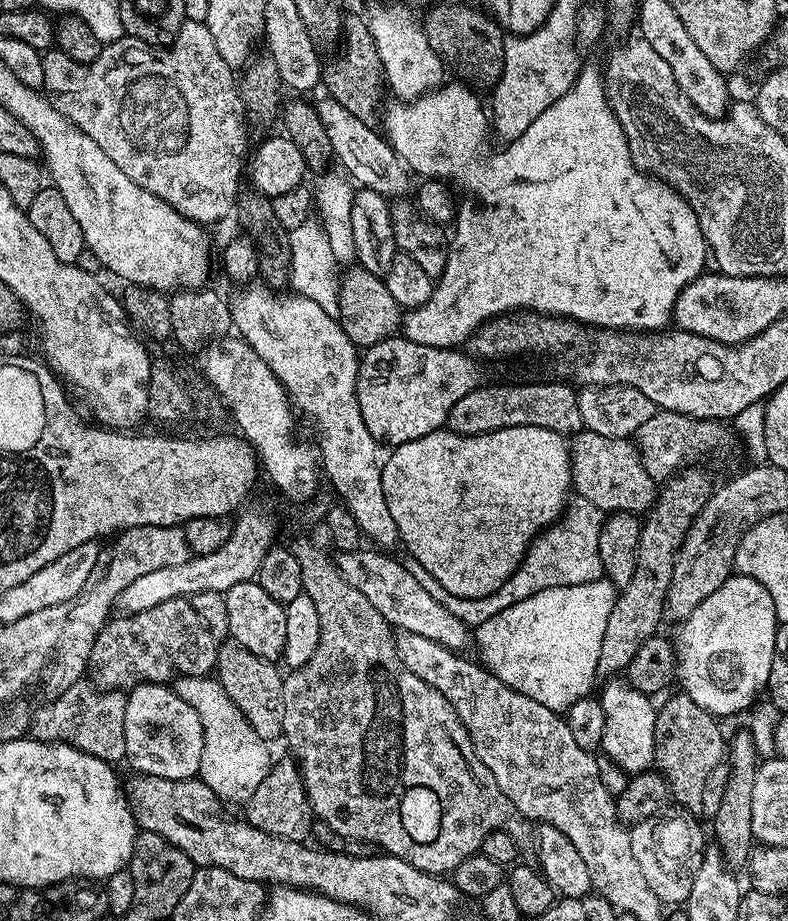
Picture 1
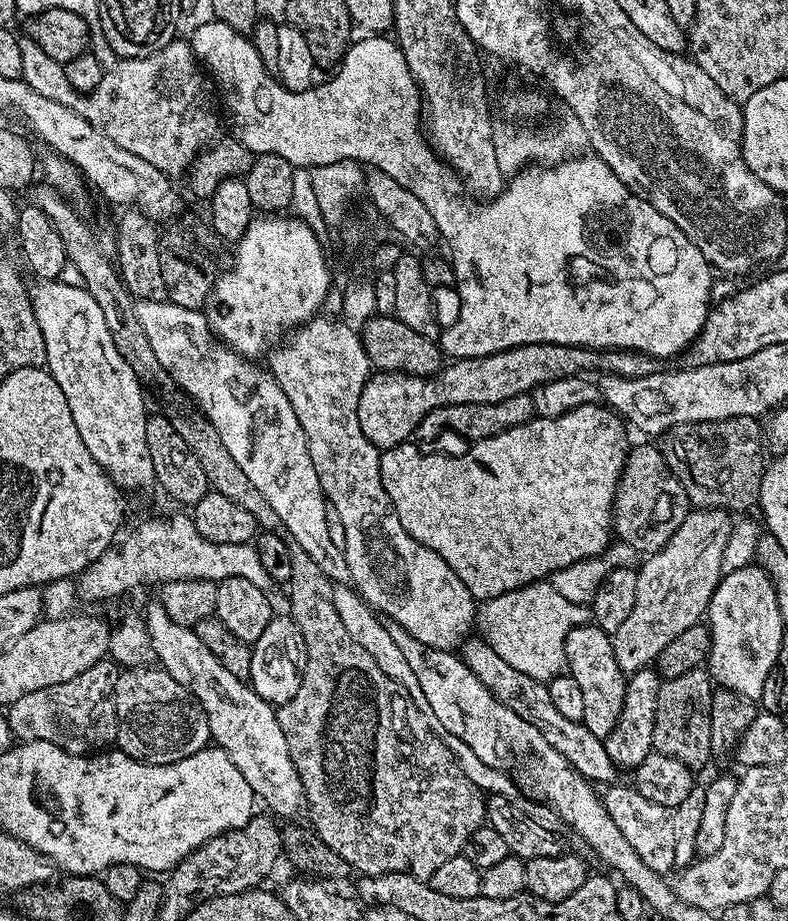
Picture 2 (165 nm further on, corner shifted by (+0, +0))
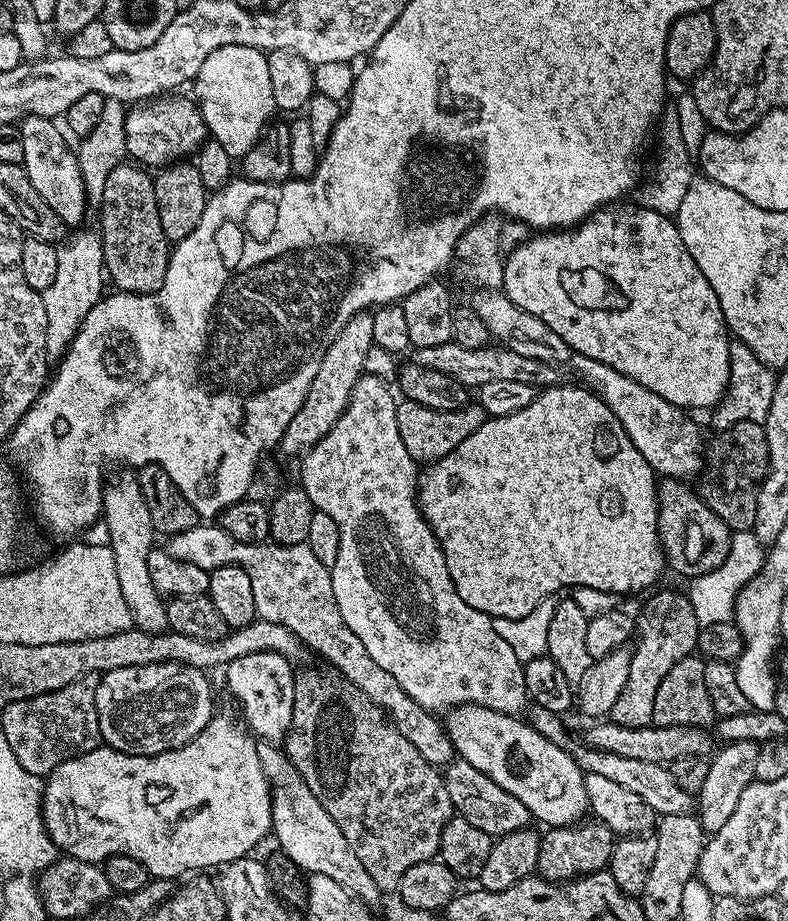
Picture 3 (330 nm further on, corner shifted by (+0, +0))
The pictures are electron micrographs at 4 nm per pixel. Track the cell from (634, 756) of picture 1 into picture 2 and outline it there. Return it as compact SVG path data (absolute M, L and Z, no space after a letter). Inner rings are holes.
M594 622L580 624L566 636L564 649L568 659L567 671L582 689L586 705L582 713L582 723L586 726L586 730L590 730L590 734L604 741L614 730L614 726L618 726L618 718L622 714L622 702L626 698L628 689L626 674L618 666L618 658L614 656L612 637Z

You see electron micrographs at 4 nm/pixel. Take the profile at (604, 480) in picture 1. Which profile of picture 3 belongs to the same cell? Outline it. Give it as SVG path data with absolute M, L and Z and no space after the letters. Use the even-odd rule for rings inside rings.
M664 478L658 484L658 534L660 535L660 546L664 549L664 559L669 569L673 568L680 576L693 578L706 574L708 571L716 570L730 551L731 538L733 531L728 527L714 510L695 491L687 488L688 485L683 479Z

